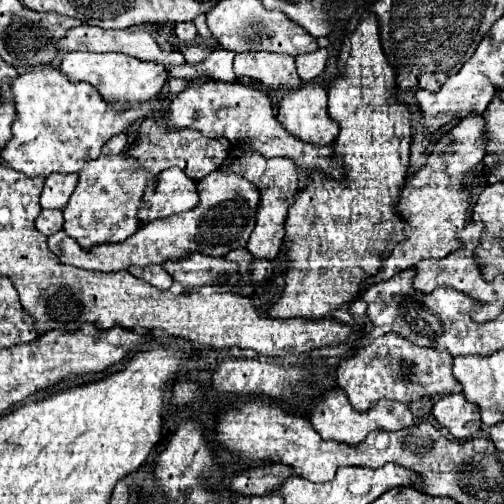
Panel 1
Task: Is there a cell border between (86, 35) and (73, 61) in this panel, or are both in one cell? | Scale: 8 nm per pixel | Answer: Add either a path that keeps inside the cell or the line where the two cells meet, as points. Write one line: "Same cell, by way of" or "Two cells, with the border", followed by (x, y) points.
Two cells, with the border (62, 54), (73, 51), (86, 51), (95, 53), (121, 52), (122, 54), (127, 54), (128, 56), (139, 58), (140, 60), (152, 61), (161, 64)

